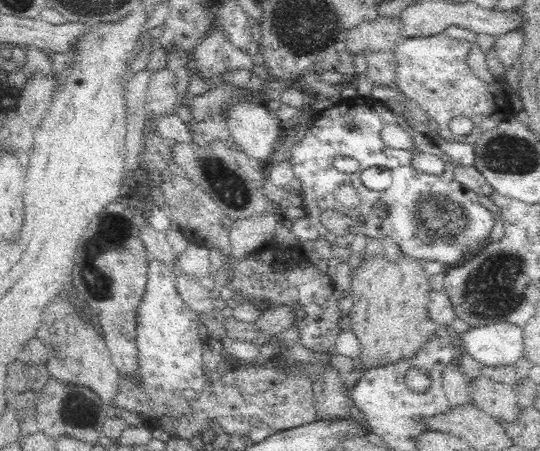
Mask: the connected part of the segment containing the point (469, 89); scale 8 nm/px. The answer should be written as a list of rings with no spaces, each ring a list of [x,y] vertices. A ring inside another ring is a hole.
[[[443,33],[433,36],[418,36],[415,38],[402,39],[393,51],[396,61],[396,81],[393,86],[400,94],[407,97],[409,101],[417,103],[428,118],[438,126],[438,132],[451,142],[473,144],[485,131],[494,129],[501,121],[509,120],[515,116],[515,111],[510,107],[506,92],[497,89],[487,82],[483,82],[475,75],[467,64],[468,54],[472,51],[471,43],[466,39],[454,39]],[[455,116],[467,116],[473,120],[473,132],[469,136],[455,136],[447,128],[449,120]]]

